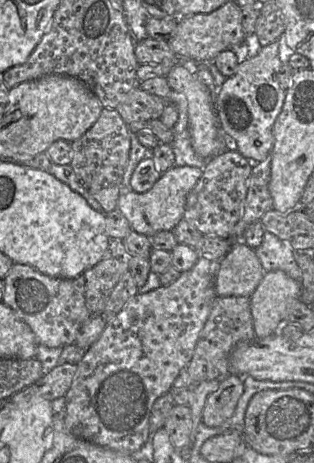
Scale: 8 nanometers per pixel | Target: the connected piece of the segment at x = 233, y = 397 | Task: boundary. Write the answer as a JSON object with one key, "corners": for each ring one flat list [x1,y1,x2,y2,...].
{"corners":[[234,374,227,377,207,398,201,423,210,428,223,425,234,414,243,391,243,378]]}

